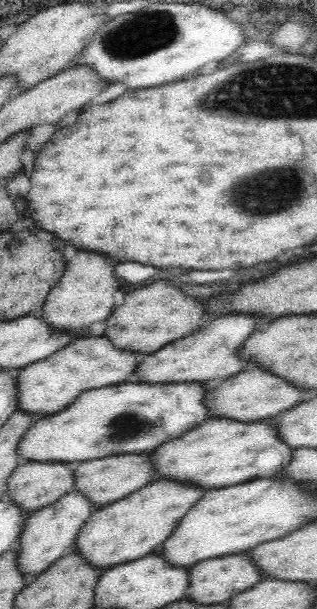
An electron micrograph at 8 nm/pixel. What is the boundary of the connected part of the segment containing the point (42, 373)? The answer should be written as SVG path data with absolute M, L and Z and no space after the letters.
M96 333L76 337L64 349L40 359L16 372L19 392L18 411L46 416L66 409L76 402L83 390L112 386L137 377L142 355L128 348L118 348L106 335Z

